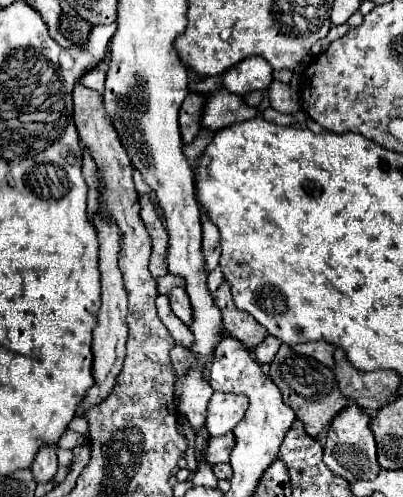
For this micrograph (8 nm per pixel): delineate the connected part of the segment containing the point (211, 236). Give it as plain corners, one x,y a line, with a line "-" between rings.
202,207
202,231
204,231
202,253
206,259
206,269
212,271
218,267
218,261
220,261
220,233
218,233
218,227
210,221
204,207

